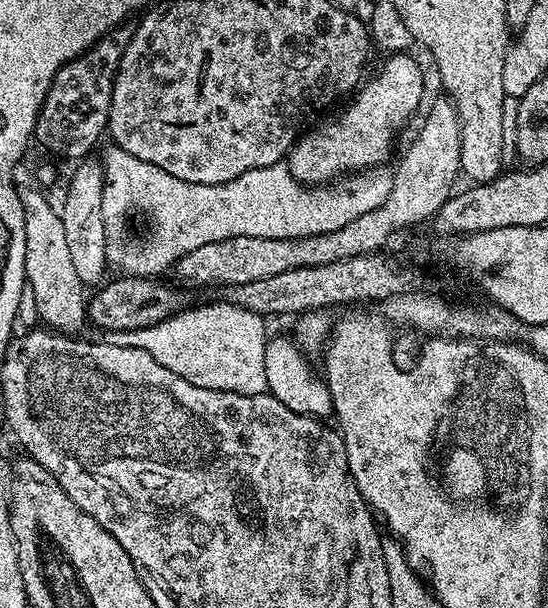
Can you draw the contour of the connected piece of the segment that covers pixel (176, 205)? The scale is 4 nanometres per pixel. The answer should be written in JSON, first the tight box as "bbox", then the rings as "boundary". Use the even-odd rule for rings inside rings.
{"bbox":[100,143,254,278],"boundary":[[[112,143],[108,147],[100,154],[104,175],[102,206],[106,232],[106,263],[115,274],[124,277],[157,278],[165,269],[167,272],[188,251],[194,251],[196,247],[204,247],[204,243],[232,239],[239,237],[241,233],[254,233],[254,217],[210,217],[210,205],[214,205],[214,197],[218,197],[216,185],[188,183],[184,179],[176,179],[176,175],[168,175],[168,171],[160,171],[160,167],[152,167],[152,163],[144,163],[144,159],[136,159],[136,155],[128,155],[128,151],[124,151],[118,145]],[[129,213],[139,213],[146,220],[146,230],[139,237],[132,237],[126,230],[126,216]]]}

